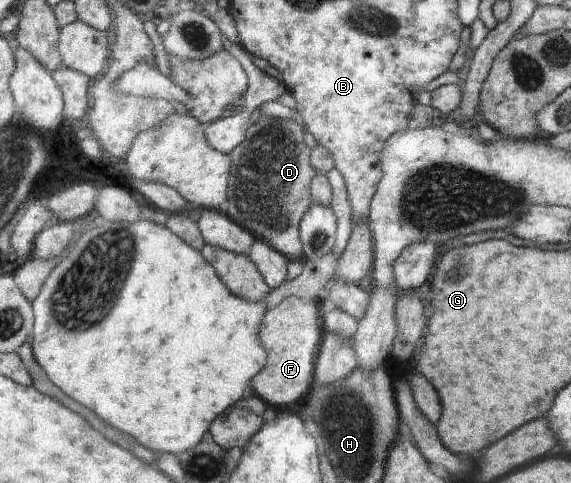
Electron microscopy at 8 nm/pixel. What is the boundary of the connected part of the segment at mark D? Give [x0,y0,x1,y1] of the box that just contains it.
[226,115,317,257]

